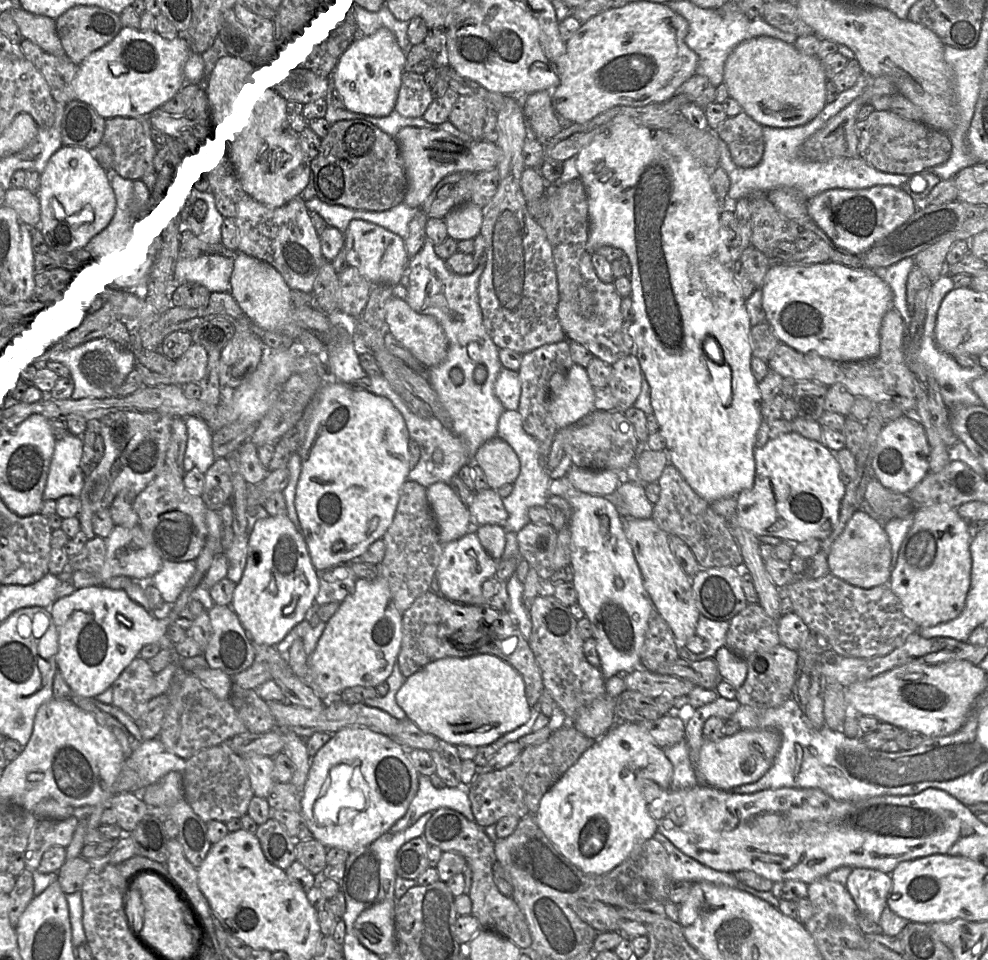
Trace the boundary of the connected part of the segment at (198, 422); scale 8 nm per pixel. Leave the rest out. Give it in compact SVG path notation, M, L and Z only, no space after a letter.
M188 415L181 417L187 430L187 444L183 460L184 471L193 468L204 473L216 458L211 446L212 431L202 419Z

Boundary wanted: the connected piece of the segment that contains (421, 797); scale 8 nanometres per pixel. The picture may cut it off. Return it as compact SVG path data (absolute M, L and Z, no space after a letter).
M419 775L419 786L416 796L412 800L407 812L393 824L390 833L395 834L412 826L422 815L435 812L441 808L449 808L463 814L474 821L469 794L458 787L436 789L429 777Z

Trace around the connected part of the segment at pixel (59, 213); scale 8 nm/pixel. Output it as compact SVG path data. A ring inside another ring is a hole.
M63 145L52 155L41 174L38 198L41 209L39 228L53 251L71 254L84 249L93 237L109 226L115 214L116 198L107 172L91 151L83 147Z

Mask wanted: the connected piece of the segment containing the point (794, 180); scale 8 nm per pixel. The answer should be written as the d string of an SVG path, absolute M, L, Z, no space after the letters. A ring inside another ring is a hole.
M861 75L849 89L841 92L837 98L822 109L810 122L798 127L776 128L763 126L764 153L760 163L751 168L738 167L725 142L718 139L720 161L719 166L727 173L730 180L728 197L730 200L753 197L758 194L783 187L798 191L808 202L809 199L831 189L866 189L873 186L893 186L903 189L911 176L888 174L867 164L861 157L832 157L825 161L809 161L798 156L801 145L820 130L833 116L860 96L870 83L870 77Z

